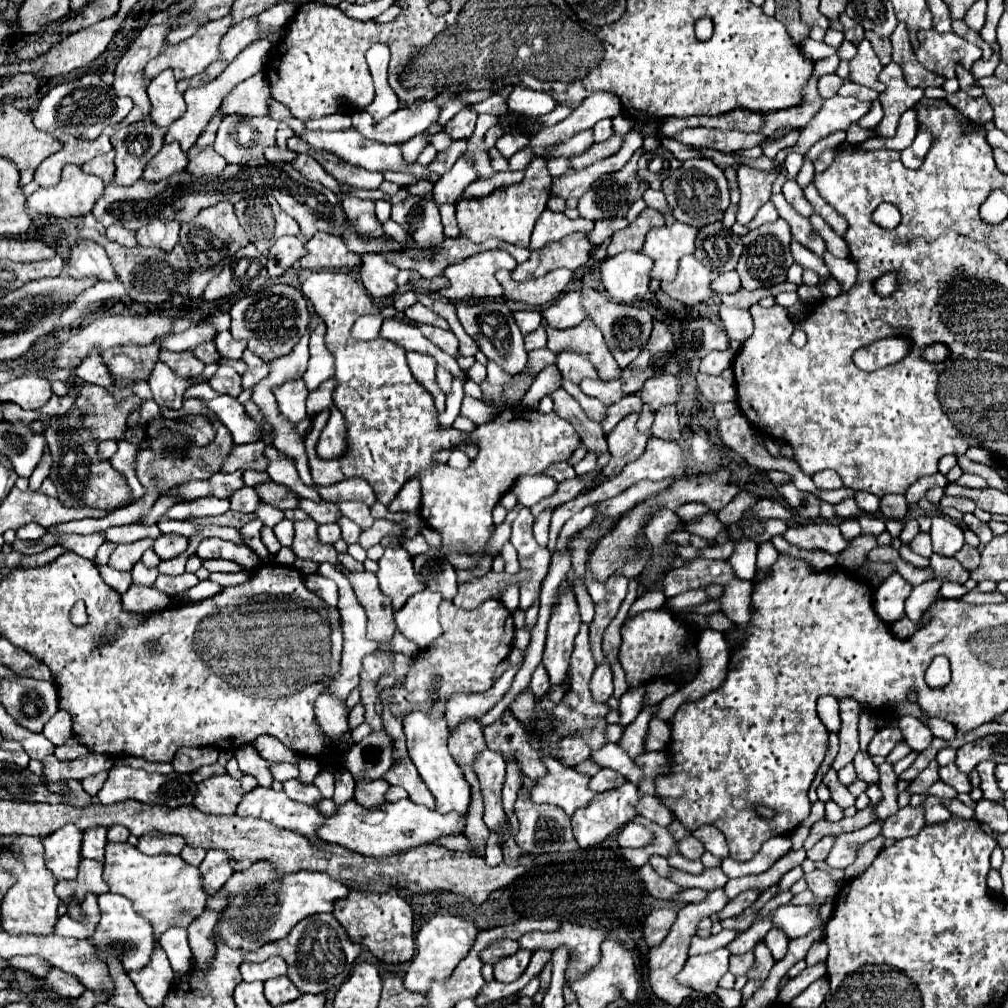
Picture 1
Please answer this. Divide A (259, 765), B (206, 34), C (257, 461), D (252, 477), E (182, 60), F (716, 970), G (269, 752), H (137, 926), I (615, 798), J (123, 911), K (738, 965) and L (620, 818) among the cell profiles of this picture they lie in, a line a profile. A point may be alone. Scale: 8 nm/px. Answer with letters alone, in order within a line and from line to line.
A
B E
C
D
F
G
H J
I L
K

